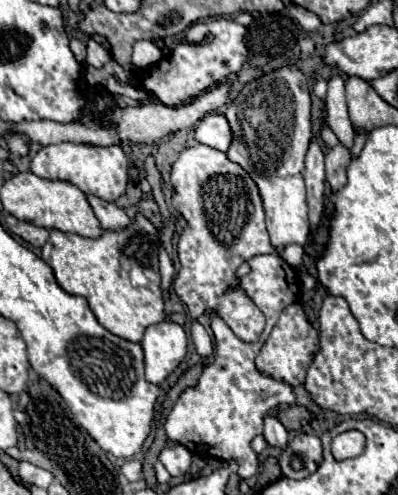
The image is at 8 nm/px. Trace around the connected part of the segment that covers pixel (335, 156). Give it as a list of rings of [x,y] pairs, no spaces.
[[[342,143],[326,151],[326,179],[332,191],[336,191],[336,187],[342,187],[346,183],[346,167],[350,161],[352,161],[352,151]]]

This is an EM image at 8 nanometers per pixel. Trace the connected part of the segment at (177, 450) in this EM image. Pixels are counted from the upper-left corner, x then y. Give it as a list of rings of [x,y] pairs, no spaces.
[[[174,445],[174,447],[164,447],[160,451],[158,459],[160,459],[160,463],[166,467],[166,471],[172,477],[178,477],[178,475],[186,475],[188,473],[192,455],[184,445]]]

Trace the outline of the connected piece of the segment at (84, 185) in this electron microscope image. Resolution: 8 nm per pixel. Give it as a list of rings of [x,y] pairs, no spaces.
[[[58,143],[42,147],[32,159],[30,171],[44,179],[66,179],[84,193],[92,193],[104,201],[116,201],[126,191],[126,157],[118,145],[88,145],[88,143]]]

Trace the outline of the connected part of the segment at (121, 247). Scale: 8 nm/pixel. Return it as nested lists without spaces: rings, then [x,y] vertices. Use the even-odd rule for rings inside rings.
[[[136,211],[132,225],[122,231],[104,231],[98,239],[86,239],[52,229],[50,239],[42,247],[42,259],[54,269],[56,281],[66,293],[88,299],[88,305],[102,327],[126,341],[140,343],[146,327],[166,319],[160,295],[158,247],[160,231],[140,211]],[[134,265],[144,269],[148,279],[146,287],[134,287],[130,283],[130,269]]]

